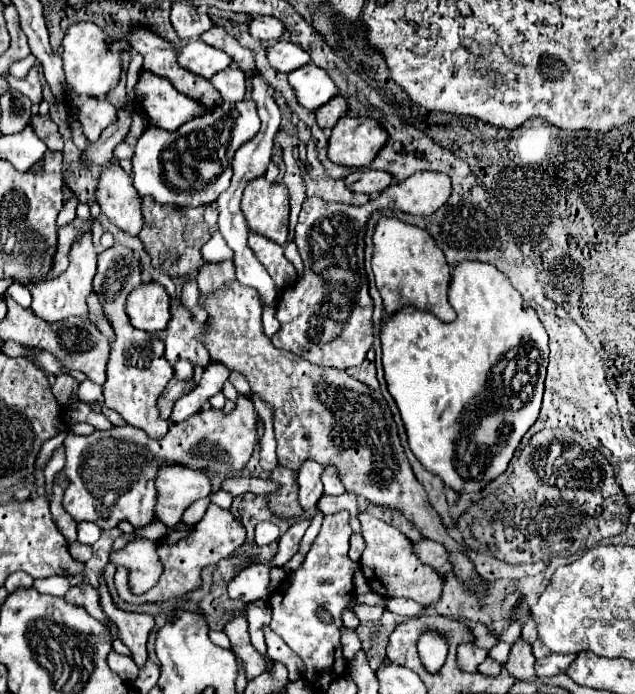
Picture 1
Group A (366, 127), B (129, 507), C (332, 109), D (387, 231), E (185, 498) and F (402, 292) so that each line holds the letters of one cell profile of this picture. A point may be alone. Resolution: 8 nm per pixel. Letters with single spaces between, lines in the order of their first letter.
A
B
C
D F
E

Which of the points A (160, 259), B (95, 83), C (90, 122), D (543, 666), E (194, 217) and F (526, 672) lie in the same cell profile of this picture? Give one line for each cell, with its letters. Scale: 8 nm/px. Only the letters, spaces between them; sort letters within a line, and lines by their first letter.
A E
B
C
D
F

